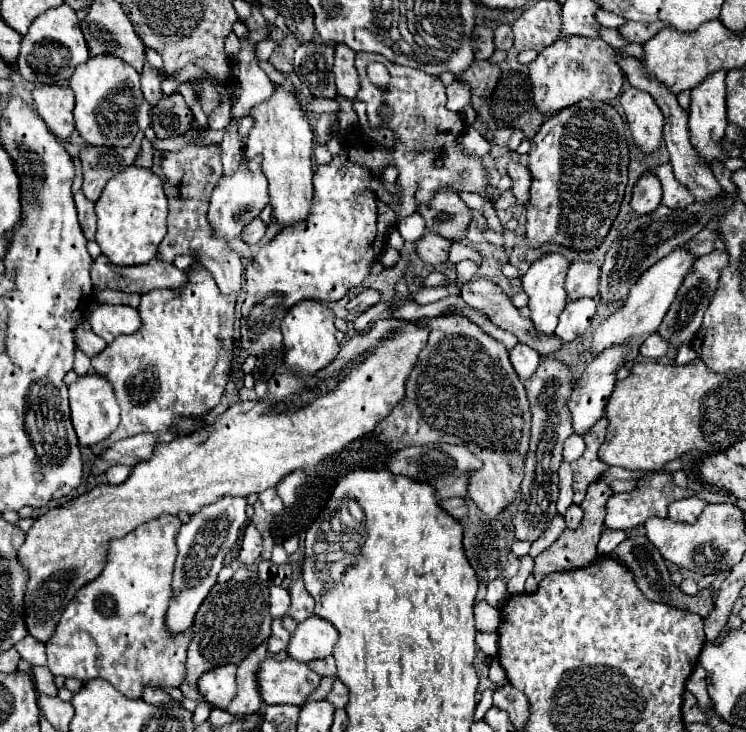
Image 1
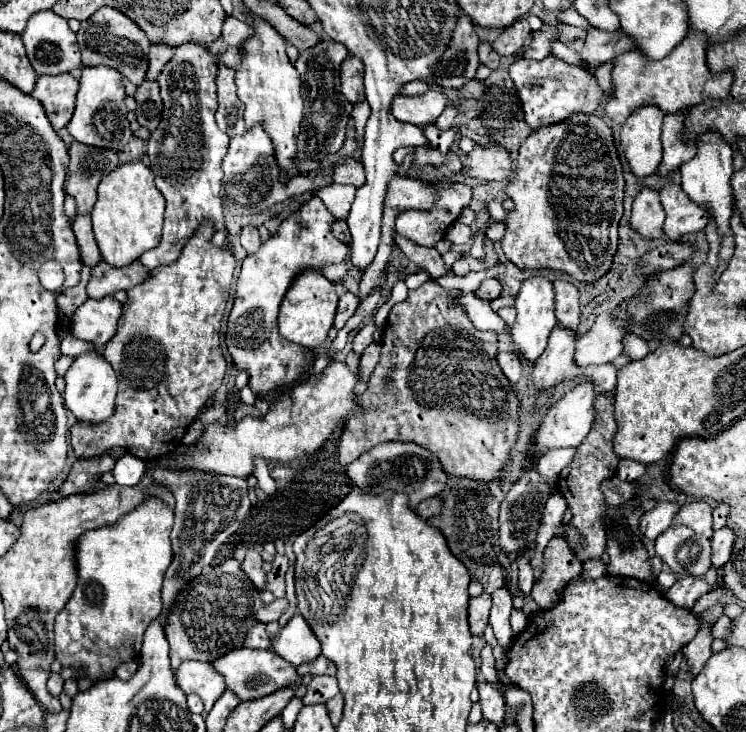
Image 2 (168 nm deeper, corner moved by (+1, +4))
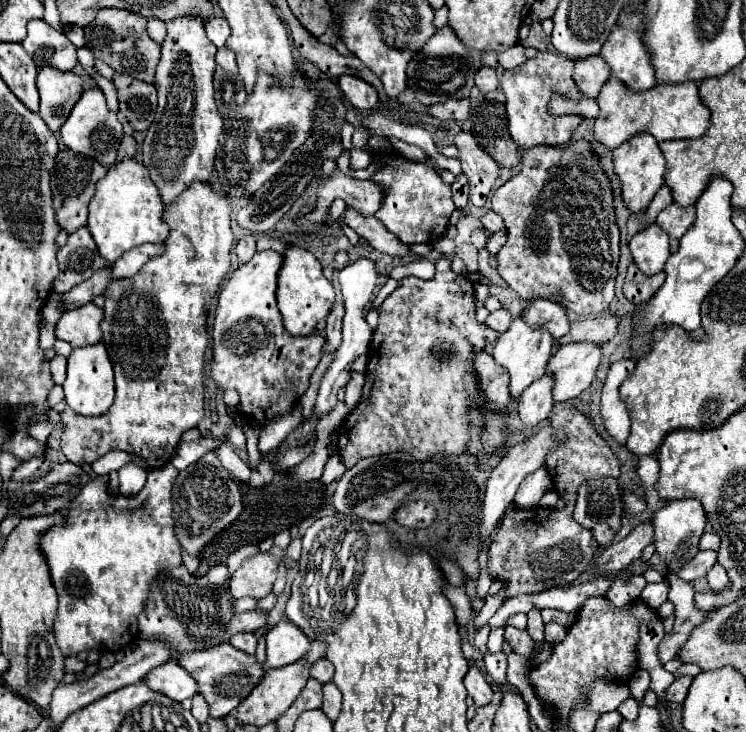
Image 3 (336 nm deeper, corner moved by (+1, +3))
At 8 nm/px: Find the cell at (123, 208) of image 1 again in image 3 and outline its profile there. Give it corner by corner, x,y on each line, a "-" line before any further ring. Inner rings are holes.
123,159
107,169
107,175
97,181
95,195
89,203
87,229
91,231
97,249
107,263
117,261
125,251
143,243
163,243
169,235
169,227
161,221
163,201
151,181
147,169
135,159

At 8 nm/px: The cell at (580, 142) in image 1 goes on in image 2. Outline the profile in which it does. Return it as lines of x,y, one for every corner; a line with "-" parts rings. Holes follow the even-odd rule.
575,112
559,124
533,130
519,148
517,168
507,184
515,212
501,240
505,256
519,268
563,270
581,284
595,282
611,268
617,250
623,188
613,130
599,116

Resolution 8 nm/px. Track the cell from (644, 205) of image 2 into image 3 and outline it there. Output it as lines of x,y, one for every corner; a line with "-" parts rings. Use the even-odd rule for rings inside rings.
649,225
647,229
643,229
641,233
637,233
631,243
629,243
631,255
635,265
647,275
653,277
659,271
663,271
669,253
669,237
665,237
665,233
661,233
661,229
657,229
657,225

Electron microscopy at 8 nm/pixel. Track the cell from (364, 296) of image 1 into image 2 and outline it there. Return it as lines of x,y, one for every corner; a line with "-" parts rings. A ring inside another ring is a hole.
347,292
339,298
339,308
337,308
337,316
335,316
335,328
337,330
341,330
343,324
355,314
357,302
359,302
359,296
351,294
351,292

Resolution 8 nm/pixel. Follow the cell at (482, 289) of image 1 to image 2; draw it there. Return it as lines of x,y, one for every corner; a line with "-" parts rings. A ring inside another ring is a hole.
393,234
395,238
395,244
403,250
403,254
413,262
417,264
421,270
425,270
427,274
431,274
431,278
441,278
445,274
453,274
451,268
445,266
443,262
443,256
435,250
435,248
423,248
423,246
417,246
409,240
403,240
403,236
397,236

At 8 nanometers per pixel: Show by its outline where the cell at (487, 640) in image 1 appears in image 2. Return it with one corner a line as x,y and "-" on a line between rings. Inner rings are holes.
483,592
479,598
471,598
469,602
469,624
471,624
471,634
483,636
487,628
490,609
492,606
491,594

